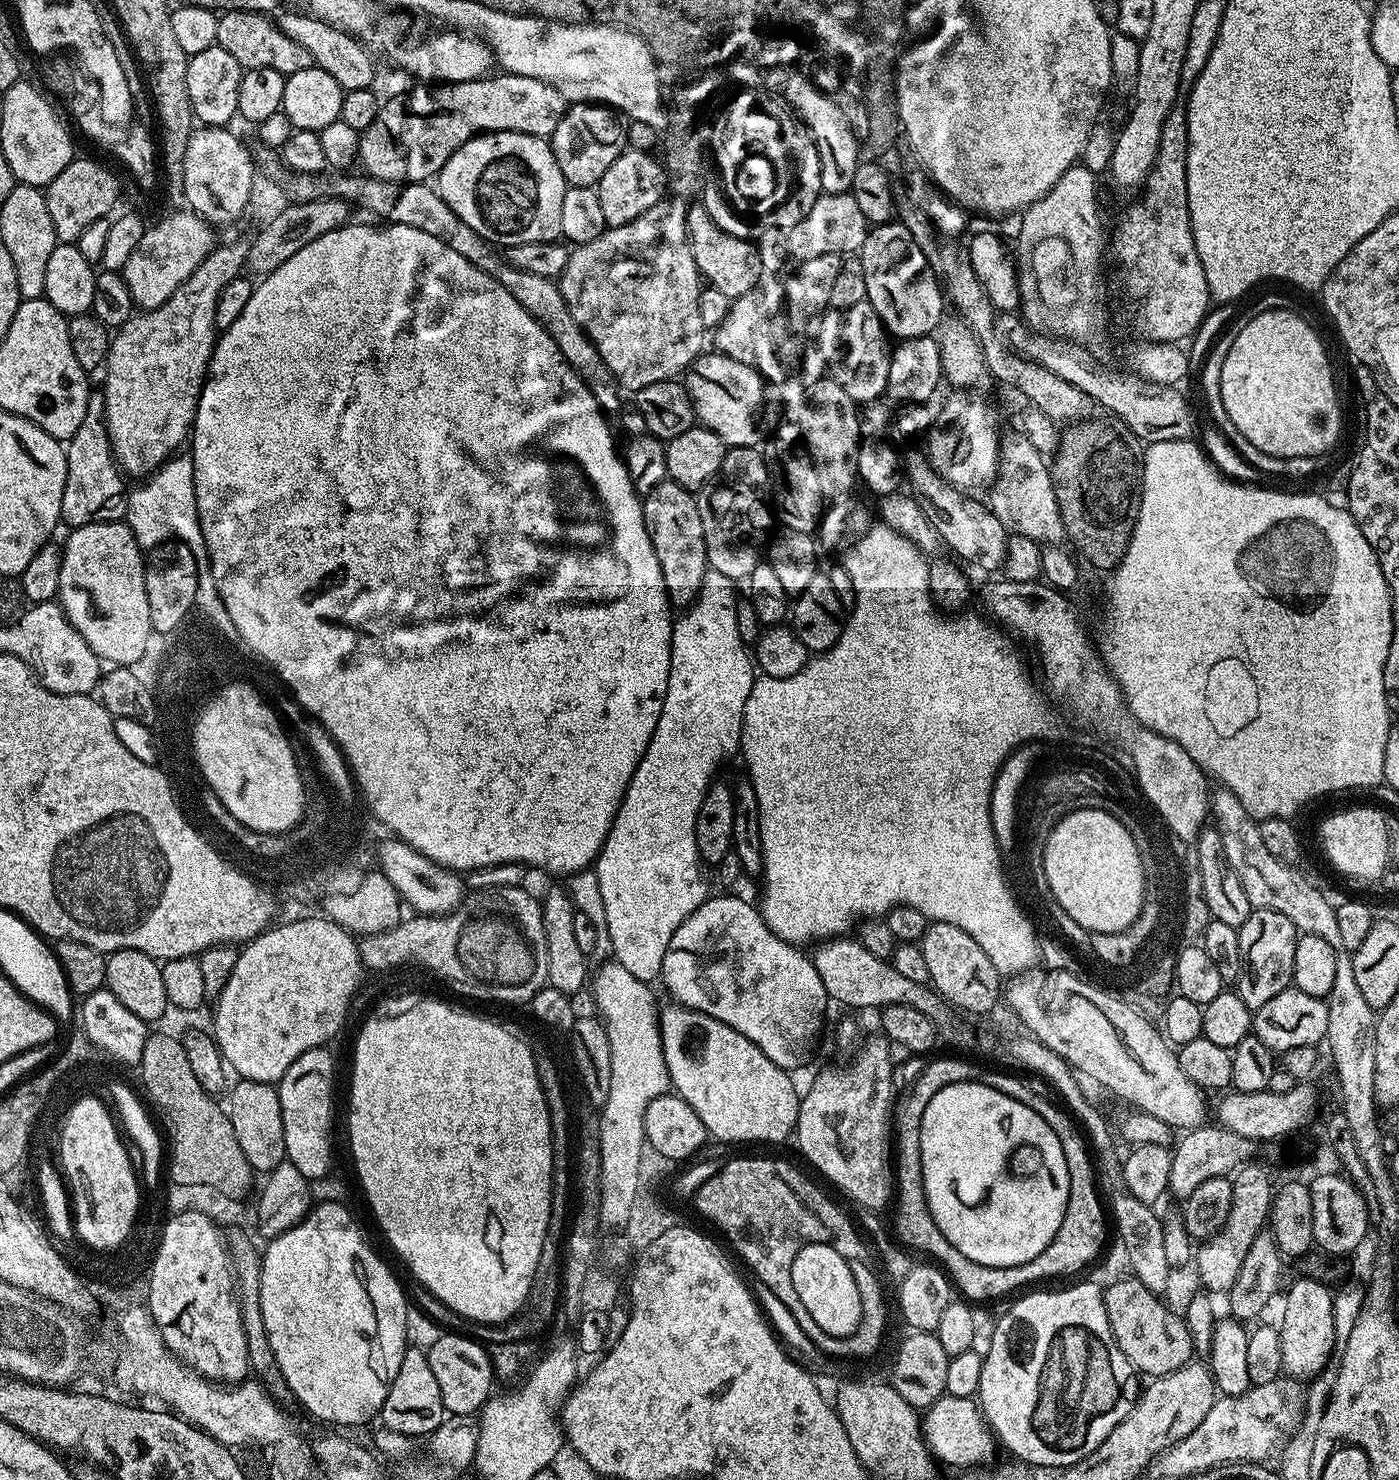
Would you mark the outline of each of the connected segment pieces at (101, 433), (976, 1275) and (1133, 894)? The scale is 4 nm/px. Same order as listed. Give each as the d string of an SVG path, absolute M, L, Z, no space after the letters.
M89 395L86 418L82 418L82 426L78 426L78 434L74 434L72 439L67 441L66 451L68 453L68 469L66 470L66 490L62 490L61 521L65 525L68 523L69 529L73 529L90 526L94 522L124 520L130 488L129 485L124 485L125 473L120 471L120 465L117 464L116 457L112 454L108 427L104 421L103 395Z
M1049 1098L1048 1106L1054 1107L1048 1114L1046 1122L1052 1127L1054 1134L1058 1134L1062 1142L1062 1152L1066 1154L1066 1164L1070 1170L1070 1198L1062 1226L1058 1226L1058 1234L1052 1240L1052 1244L1046 1246L1046 1250L1042 1250L1038 1258L1025 1264L999 1268L998 1266L982 1266L982 1262L973 1262L972 1259L966 1258L964 1266L960 1262L960 1268L951 1268L946 1275L952 1281L955 1291L965 1301L996 1300L999 1296L1014 1291L1015 1288L1027 1289L1032 1286L1027 1284L1032 1284L1035 1280L1048 1280L1051 1276L1068 1276L1079 1268L1087 1269L1105 1251L1104 1235L1108 1232L1108 1226L1110 1230L1110 1224L1108 1220L1104 1221L1106 1204L1105 1201L1104 1204L1100 1201L1100 1192L1096 1189L1098 1169L1094 1163L1093 1153L1090 1151L1089 1142L1076 1120L1055 1099Z
M1078 809L1061 817L1044 846L1050 890L1062 909L1089 934L1124 931L1139 918L1144 870L1138 846L1118 817L1102 809Z

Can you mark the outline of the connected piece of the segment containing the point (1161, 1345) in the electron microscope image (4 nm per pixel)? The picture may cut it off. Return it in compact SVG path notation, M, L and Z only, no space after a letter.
M1135 1276L1126 1277L1105 1287L1104 1305L1107 1318L1110 1320L1111 1332L1114 1334L1118 1348L1122 1350L1127 1360L1137 1373L1144 1373L1148 1378L1159 1378L1178 1370L1193 1359L1194 1349L1191 1342L1191 1332L1185 1324L1185 1317L1172 1312L1165 1301L1146 1288Z

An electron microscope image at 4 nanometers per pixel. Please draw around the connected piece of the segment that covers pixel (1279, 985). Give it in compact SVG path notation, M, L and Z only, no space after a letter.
M1253 908L1250 918L1238 929L1240 933L1240 977L1234 990L1253 1010L1266 1006L1274 994L1282 994L1292 984L1294 946L1298 931L1294 924L1277 910Z

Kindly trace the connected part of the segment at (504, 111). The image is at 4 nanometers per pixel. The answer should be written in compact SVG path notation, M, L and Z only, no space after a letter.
M489 74L479 80L467 80L457 84L437 83L435 86L416 86L409 92L385 99L381 103L374 122L360 137L358 164L376 180L397 182L428 182L440 171L454 150L458 150L473 136L485 132L521 132L531 136L551 137L566 111L566 97L557 88L538 78Z

